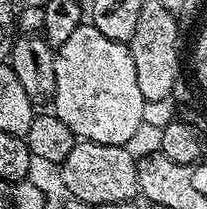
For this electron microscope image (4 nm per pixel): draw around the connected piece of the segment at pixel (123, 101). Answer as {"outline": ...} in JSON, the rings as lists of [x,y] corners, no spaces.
{"outline":[[[84,25],[78,27],[67,40],[65,45],[57,48],[55,53],[55,64],[57,65],[57,89],[55,90],[55,98],[53,100],[53,114],[61,117],[61,121],[65,121],[65,125],[69,125],[69,129],[80,140],[89,143],[100,143],[101,145],[117,145],[118,147],[130,144],[130,139],[138,133],[139,127],[144,126],[143,121],[143,105],[144,99],[141,97],[141,88],[137,85],[137,69],[133,69],[133,57],[131,56],[131,48],[126,43],[118,43],[109,37],[105,37],[105,33],[101,33],[101,29]]]}

